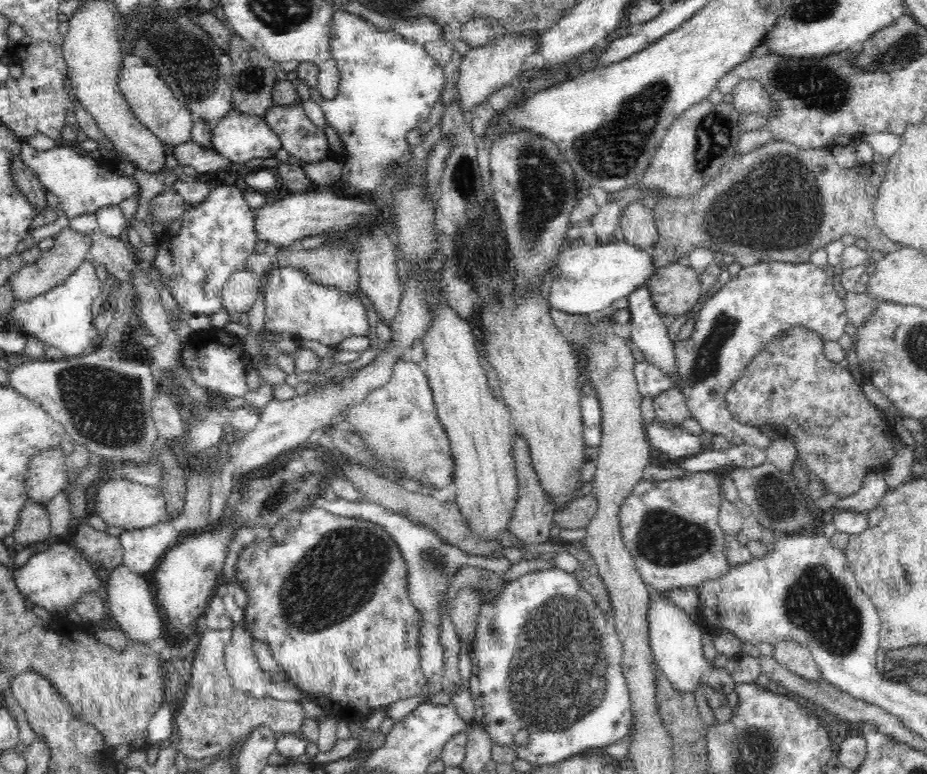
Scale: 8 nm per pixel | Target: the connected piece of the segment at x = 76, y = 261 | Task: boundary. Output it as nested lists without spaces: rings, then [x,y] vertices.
[[[70,227],[62,229],[54,236],[54,240],[54,246],[42,251],[37,261],[24,265],[7,279],[8,287],[14,291],[15,300],[30,300],[59,286],[84,262],[84,259],[87,259],[89,248],[92,246],[92,239],[89,236],[84,236]]]

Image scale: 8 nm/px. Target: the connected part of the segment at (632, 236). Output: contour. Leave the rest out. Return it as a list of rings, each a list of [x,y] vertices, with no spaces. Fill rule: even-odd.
[[[641,201],[624,204],[618,227],[620,239],[640,249],[649,250],[658,242],[659,232],[653,212]]]

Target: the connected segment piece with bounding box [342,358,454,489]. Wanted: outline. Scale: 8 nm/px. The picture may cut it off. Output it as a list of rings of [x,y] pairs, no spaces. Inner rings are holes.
[[[398,358],[390,379],[366,394],[362,402],[352,403],[342,410],[342,418],[354,424],[356,434],[364,434],[368,450],[376,450],[372,454],[376,464],[386,469],[398,469],[398,472],[404,470],[424,486],[444,489],[454,482],[453,451],[432,397],[427,374],[420,370],[420,365]]]

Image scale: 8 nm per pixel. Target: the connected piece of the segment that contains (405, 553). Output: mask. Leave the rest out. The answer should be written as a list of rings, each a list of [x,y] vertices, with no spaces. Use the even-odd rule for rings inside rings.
[[[322,495],[315,497],[310,502],[310,507],[322,508],[330,514],[343,518],[361,519],[379,525],[398,544],[398,549],[402,551],[402,557],[406,559],[406,569],[409,579],[409,598],[412,598],[413,605],[417,607],[422,615],[422,634],[419,638],[419,657],[421,669],[428,680],[426,684],[426,694],[438,694],[443,690],[441,684],[442,668],[444,668],[444,647],[440,642],[441,638],[441,613],[440,606],[445,602],[448,584],[454,572],[458,572],[465,567],[491,570],[502,575],[512,567],[512,562],[506,558],[490,558],[486,556],[472,556],[443,541],[442,537],[434,530],[426,526],[413,523],[406,517],[400,516],[374,502],[350,502],[342,499],[328,501]]]

